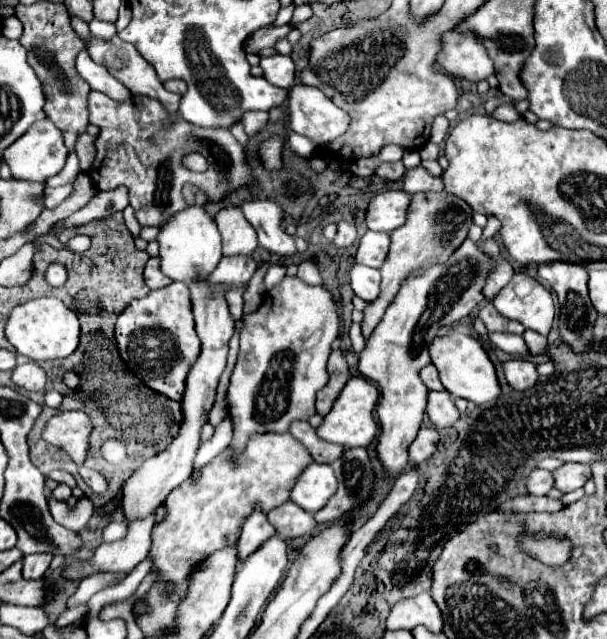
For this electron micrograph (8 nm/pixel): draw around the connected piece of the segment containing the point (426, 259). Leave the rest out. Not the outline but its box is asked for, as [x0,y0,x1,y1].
[362,190,472,338]

